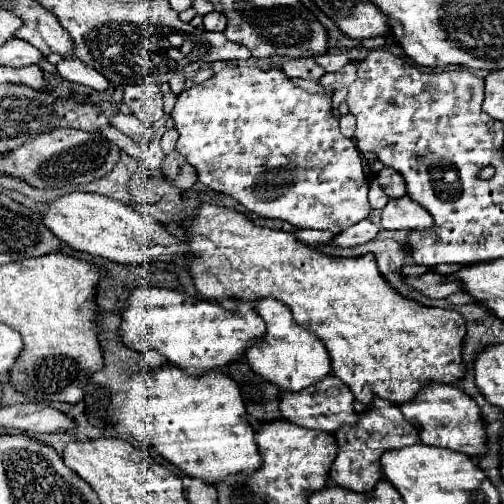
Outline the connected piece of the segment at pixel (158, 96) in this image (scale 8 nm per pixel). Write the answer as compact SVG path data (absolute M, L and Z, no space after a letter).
M129 85L125 87L123 103L127 103L145 125L163 117L163 93L159 85Z

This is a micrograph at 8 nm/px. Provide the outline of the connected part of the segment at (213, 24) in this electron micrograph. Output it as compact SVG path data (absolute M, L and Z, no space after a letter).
M211 11L211 13L207 13L207 15L203 17L203 27L205 27L207 31L223 31L225 25L227 25L225 15L221 15L221 13L217 13L217 11Z

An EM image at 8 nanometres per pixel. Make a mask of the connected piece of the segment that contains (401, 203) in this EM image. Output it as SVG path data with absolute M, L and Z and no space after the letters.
M409 195L389 199L381 211L381 225L385 229L429 229L433 223L427 209L415 203Z

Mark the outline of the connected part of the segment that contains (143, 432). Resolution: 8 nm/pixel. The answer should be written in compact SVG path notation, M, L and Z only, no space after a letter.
M171 365L155 371L141 371L131 379L125 399L121 423L135 439L151 443L161 457L179 467L187 477L197 477L209 485L217 485L227 475L243 473L251 477L255 471L259 471L261 453L255 443L255 429L247 421L247 409L237 383L225 373L207 373L205 377L195 379Z

